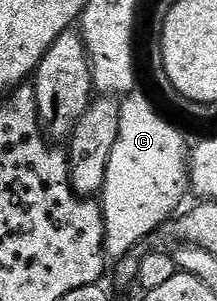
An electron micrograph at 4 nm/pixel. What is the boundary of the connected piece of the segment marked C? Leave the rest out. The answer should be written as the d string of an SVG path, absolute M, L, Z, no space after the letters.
M136 89L122 100L119 109L121 129L117 133L117 145L113 145L113 153L109 157L109 169L105 173L105 185L101 192L105 217L103 250L111 261L124 259L130 251L136 250L142 239L149 238L163 222L166 224L184 206L183 198L189 195L189 143L183 140L182 133L173 124L166 123L155 112L154 105L141 91Z

